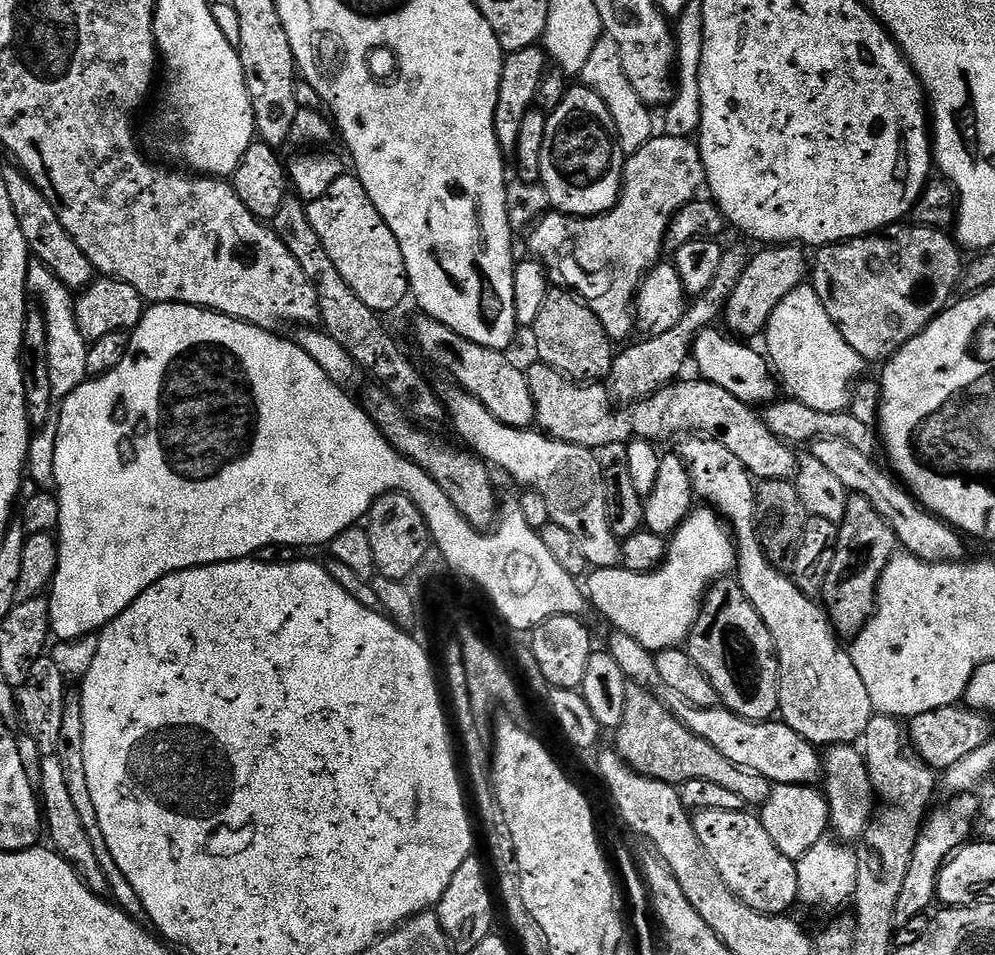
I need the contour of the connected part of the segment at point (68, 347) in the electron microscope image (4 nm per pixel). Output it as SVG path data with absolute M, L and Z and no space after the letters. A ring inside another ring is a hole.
M35 258L28 261L28 290L35 299L36 296L40 299L38 307L44 313L44 321L46 322L50 390L53 397L56 398L69 396L79 384L89 379L86 370L89 341L84 340L78 330L73 293L41 260Z

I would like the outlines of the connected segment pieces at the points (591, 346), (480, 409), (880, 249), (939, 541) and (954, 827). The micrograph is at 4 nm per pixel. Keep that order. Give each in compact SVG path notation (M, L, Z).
M567 290L549 291L530 332L536 339L539 363L548 364L577 382L600 382L608 376L614 357L614 341L579 296Z
M459 386L451 387L445 392L441 391L439 398L444 404L447 419L452 420L457 434L465 440L463 443L489 465L497 464L506 475L524 484L520 486L542 494L550 510L552 524L565 528L572 535L589 565L619 565L621 541L617 540L614 530L610 530L610 492L604 489L604 472L596 461L597 453L591 448L554 440L539 430L506 426L498 422L498 418L494 418L494 414L490 414L490 410L478 402L478 398Z
M893 226L879 234L859 236L841 244L825 244L817 251L820 253L816 260L814 256L810 268L810 283L818 298L822 298L826 313L837 324L842 338L846 338L846 342L854 346L856 355L866 362L891 360L906 342L914 339L935 316L949 307L952 291L955 293L959 289L960 275L964 273L965 253L947 231L904 227Z
M817 439L811 445L810 452L818 458L818 462L822 462L822 466L826 466L826 470L830 470L830 474L835 474L842 481L842 486L846 486L849 493L868 499L870 506L882 514L890 530L894 530L896 543L903 551L931 564L951 564L965 559L965 537L939 516L933 516L927 508L918 506L915 499L887 471L884 473L875 464L877 461L873 457L862 454L844 440Z
M956 794L945 808L940 808L931 813L920 829L920 836L916 840L914 854L911 856L910 868L907 871L905 885L902 886L902 893L898 894L897 905L894 908L895 929L906 926L911 918L927 913L928 907L937 903L936 887L940 877L940 869L944 867L949 856L956 852L973 839L974 821L978 816L977 797L972 794Z

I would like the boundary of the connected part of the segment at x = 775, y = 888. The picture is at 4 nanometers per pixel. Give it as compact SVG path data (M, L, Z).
M701 808L692 816L692 825L698 834L698 842L702 842L704 853L718 870L722 882L746 906L758 910L767 916L783 916L791 913L792 907L797 907L800 895L798 894L798 870L796 861L786 858L778 846L774 846L770 834L766 834L766 826L762 826L759 815L752 816L748 810L725 812L723 808Z

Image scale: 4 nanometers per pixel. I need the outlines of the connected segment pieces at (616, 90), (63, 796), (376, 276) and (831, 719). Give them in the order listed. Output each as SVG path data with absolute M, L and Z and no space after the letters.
M607 34L600 37L594 50L590 50L590 59L581 70L579 79L582 81L583 87L592 88L602 98L602 102L606 102L606 106L614 118L616 138L620 142L620 149L625 154L642 150L642 146L646 146L646 142L654 135L653 109L644 104L642 98L638 98L634 86L630 86L630 78L626 78L626 70L622 70L622 54L618 54L618 42L614 42L614 38L610 38Z
M56 755L45 756L39 762L41 764L40 780L38 776L38 796L42 801L42 820L46 825L46 836L47 839L48 836L52 839L51 847L67 864L72 865L73 870L80 875L80 881L91 892L96 896L107 897L109 893L106 875L102 874L102 868L98 866L93 847L90 846L89 835L86 834L85 827L81 823L81 816L73 805L73 799L70 798L65 775L62 774L62 766L59 765L59 758Z
M343 174L326 194L307 205L310 226L320 239L320 244L330 254L330 262L338 266L338 274L346 278L350 290L378 314L392 312L410 296L408 271L402 258L398 238L386 226L382 214L370 202L370 194L362 186L359 176Z
M692 434L681 439L679 444L678 455L688 468L693 493L711 505L734 533L734 579L762 622L766 622L766 630L770 630L780 667L779 719L811 744L855 745L874 715L870 694L866 694L862 674L858 674L858 666L854 666L851 651L836 642L838 638L827 613L796 585L787 571L775 568L760 547L754 535L754 521L757 519L754 477L742 462L738 462L735 454L730 454L730 450L722 446L722 442Z

